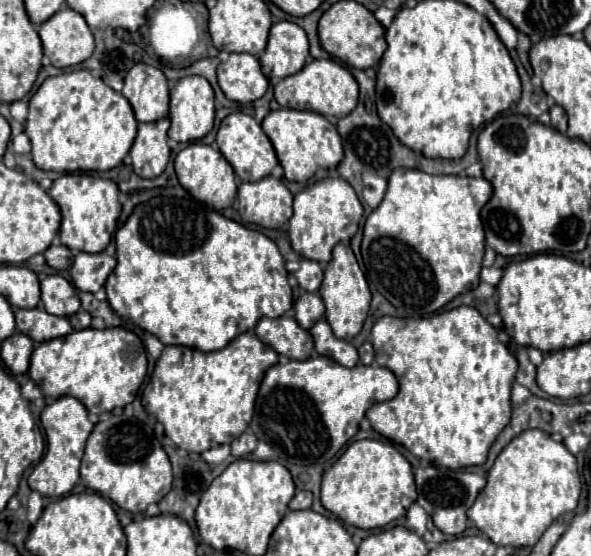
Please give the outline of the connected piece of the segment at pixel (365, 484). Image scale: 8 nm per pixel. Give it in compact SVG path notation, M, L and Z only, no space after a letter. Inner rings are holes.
M356 440L324 472L320 500L322 506L344 524L374 530L402 518L416 496L412 466L390 442Z

